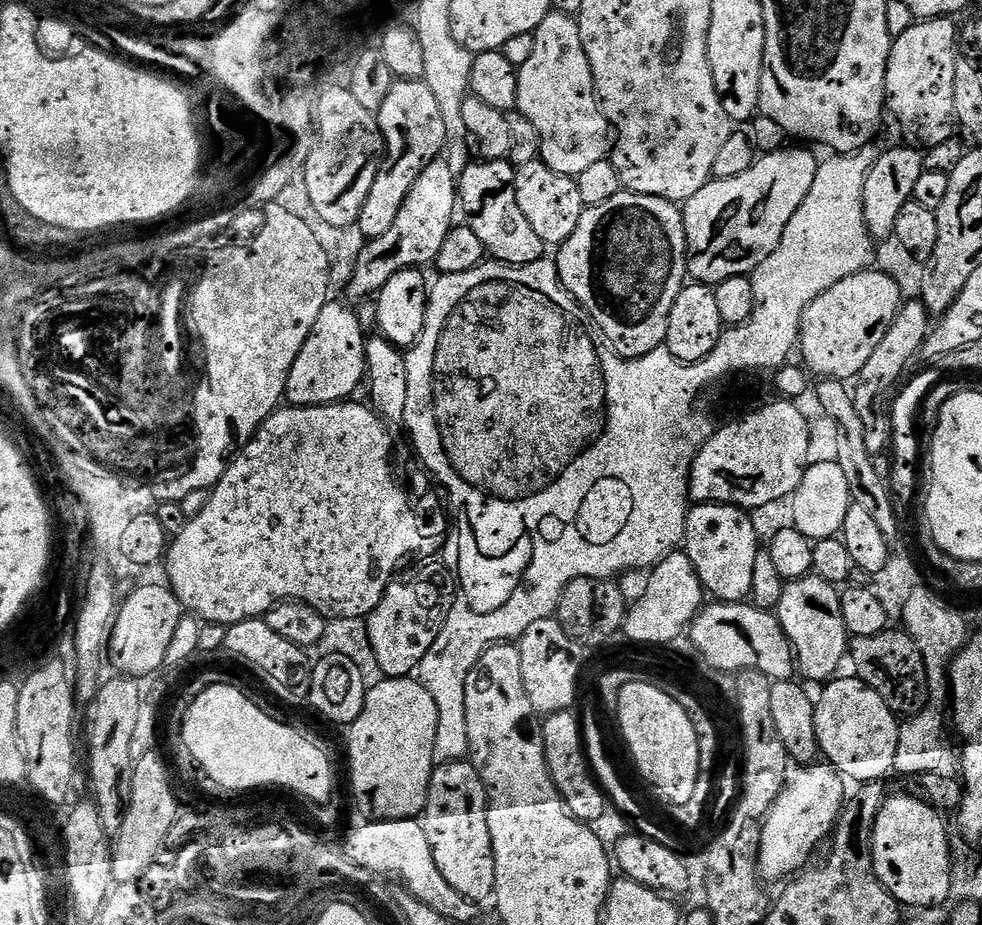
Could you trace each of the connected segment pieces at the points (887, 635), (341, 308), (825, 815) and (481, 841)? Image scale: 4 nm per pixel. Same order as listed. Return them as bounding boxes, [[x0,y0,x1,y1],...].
[[850,630,927,717],[286,298,366,408],[760,762,846,874],[422,762,496,902]]

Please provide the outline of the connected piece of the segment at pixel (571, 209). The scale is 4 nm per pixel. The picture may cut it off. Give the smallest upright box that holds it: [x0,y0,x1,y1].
[516,158,586,246]

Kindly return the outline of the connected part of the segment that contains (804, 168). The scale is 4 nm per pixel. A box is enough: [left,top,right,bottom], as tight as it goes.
[683,146,820,286]

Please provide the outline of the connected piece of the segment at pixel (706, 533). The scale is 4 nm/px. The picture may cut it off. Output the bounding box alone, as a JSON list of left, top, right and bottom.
[682,504,762,604]

